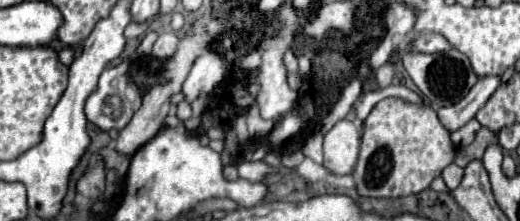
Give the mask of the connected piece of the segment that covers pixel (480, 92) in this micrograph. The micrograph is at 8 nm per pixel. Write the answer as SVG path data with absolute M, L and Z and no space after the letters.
M487 75L487 77L479 77L479 81L473 85L473 89L455 105L451 107L441 107L439 119L443 121L443 125L449 131L457 131L461 129L465 123L469 123L475 113L487 103L487 99L493 95L493 91L501 85L501 77L499 75Z

